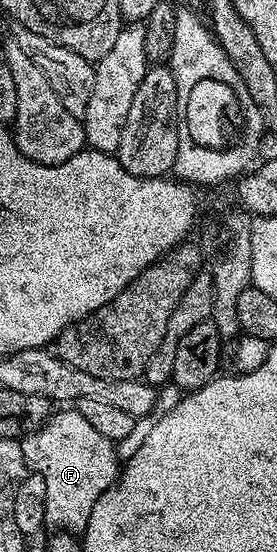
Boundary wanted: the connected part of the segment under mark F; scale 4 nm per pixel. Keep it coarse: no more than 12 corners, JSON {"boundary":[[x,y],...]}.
{"boundary":[[76,408],[23,440],[47,526],[81,535],[117,481],[115,442]]}

